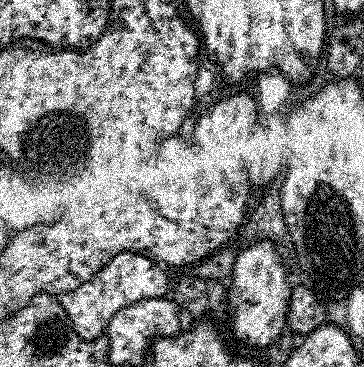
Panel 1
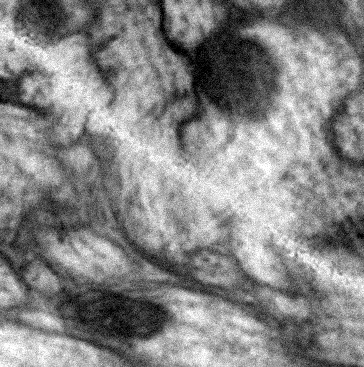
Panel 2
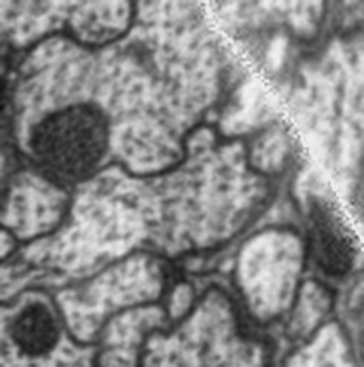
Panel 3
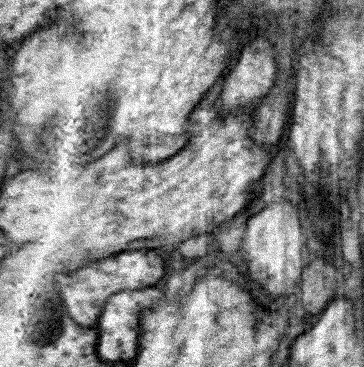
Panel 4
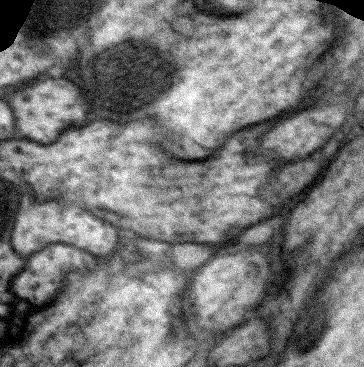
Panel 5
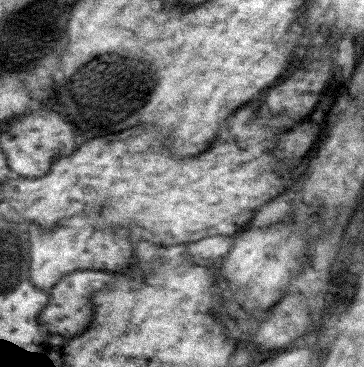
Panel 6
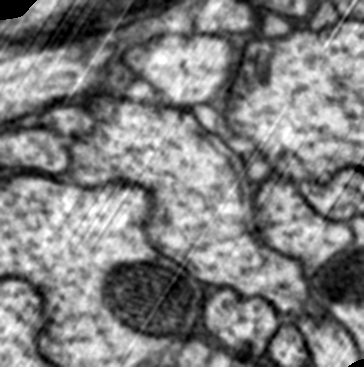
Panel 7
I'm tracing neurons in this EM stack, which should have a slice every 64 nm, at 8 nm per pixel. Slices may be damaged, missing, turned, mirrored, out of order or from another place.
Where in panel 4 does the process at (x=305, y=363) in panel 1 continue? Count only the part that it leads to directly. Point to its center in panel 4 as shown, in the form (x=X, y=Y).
(x=332, y=356)

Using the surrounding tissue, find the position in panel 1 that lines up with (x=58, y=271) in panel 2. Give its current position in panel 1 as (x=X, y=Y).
(x=296, y=297)

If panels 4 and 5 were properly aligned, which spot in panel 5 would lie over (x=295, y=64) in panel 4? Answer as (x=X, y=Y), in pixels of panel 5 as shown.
(x=336, y=153)

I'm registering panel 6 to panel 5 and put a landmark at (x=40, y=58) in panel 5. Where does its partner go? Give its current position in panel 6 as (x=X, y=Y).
(x=14, y=95)

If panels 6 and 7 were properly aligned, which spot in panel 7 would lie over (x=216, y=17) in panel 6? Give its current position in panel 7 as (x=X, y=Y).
(x=30, y=261)

